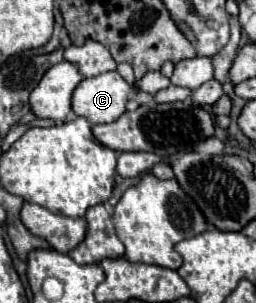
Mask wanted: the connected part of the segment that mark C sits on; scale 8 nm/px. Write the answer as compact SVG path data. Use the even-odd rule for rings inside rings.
M119 72L97 74L95 78L83 78L73 90L71 108L77 116L87 118L91 124L115 122L129 100L131 86Z

